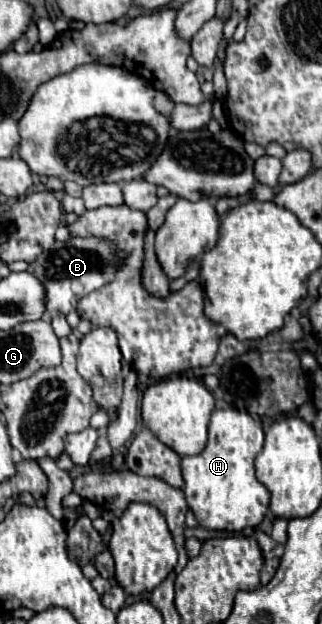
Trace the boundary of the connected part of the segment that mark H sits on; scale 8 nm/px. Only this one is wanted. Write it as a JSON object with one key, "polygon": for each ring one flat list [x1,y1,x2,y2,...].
{"polygon":[[230,406,212,413,204,451,194,457,182,457,182,491,202,527,240,533,246,527,260,525,270,505,268,489,254,475,254,459,262,451,264,439,260,421,252,419,246,410]]}

